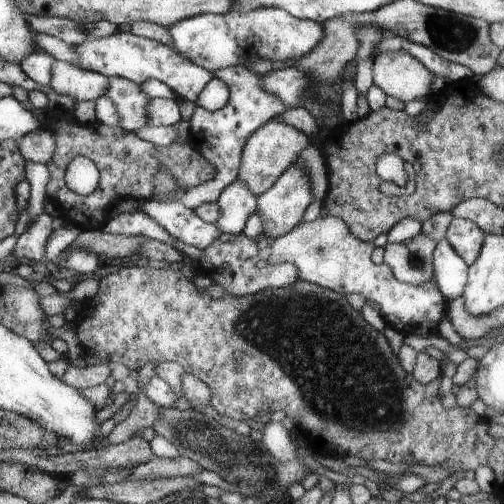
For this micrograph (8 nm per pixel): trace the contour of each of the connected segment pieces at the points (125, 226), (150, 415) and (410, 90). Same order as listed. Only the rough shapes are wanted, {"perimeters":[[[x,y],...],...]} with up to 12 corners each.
{"perimeters":[[[139,212],[109,218],[101,233],[146,237],[174,246],[173,239]],[[144,395],[129,415],[113,426],[104,445],[129,439],[135,430],[151,427],[160,410]],[[405,52],[377,53],[372,84],[404,104],[431,72]]]}

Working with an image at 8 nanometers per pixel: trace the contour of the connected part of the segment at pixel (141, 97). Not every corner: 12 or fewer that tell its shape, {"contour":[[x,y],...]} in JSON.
{"contour":[[109,77],[104,98],[124,131],[148,126],[149,98],[140,86]]}

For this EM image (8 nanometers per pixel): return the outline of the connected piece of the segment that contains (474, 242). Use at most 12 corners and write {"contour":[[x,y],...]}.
{"contour":[[452,218],[444,238],[469,267],[485,236],[471,220]]}

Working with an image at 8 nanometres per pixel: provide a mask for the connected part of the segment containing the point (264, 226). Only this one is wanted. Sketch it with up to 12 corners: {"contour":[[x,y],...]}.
{"contour":[[293,164],[256,198],[261,233],[277,239],[312,202]]}

